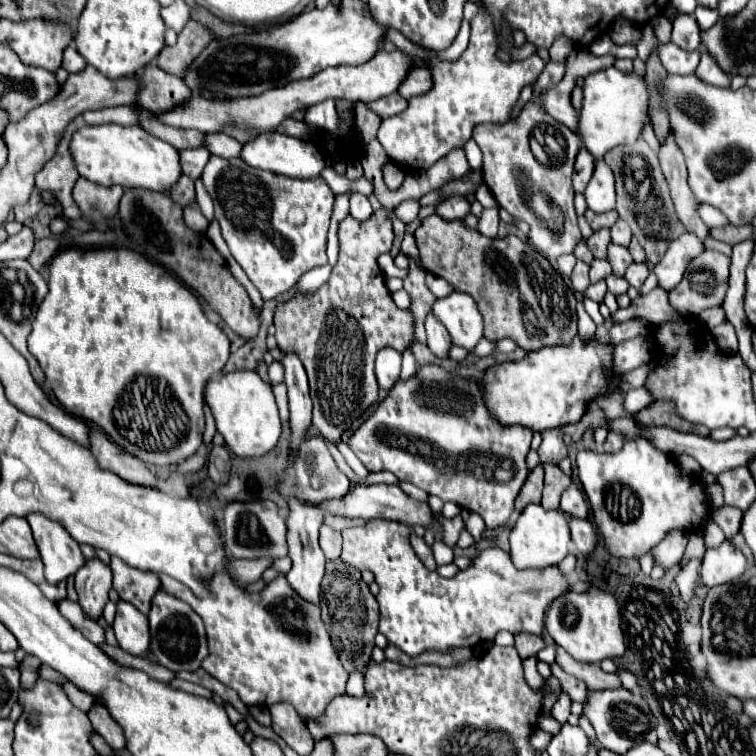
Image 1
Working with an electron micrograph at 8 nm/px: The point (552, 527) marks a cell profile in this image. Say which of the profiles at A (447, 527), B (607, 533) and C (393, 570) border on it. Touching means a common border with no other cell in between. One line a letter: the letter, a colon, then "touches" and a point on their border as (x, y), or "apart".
A: apart
B: apart
C: touches (526, 568)

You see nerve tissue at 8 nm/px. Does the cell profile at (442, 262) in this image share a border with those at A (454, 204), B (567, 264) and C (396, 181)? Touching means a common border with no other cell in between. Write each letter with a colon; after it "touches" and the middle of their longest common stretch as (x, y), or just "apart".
A: touches (446, 219)
B: touches (561, 276)
C: apart

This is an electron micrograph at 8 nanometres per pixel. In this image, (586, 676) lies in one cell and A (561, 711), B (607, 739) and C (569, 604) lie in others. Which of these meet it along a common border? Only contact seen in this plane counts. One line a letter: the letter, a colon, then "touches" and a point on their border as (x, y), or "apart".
A: apart
B: touches (604, 689)
C: touches (574, 657)

